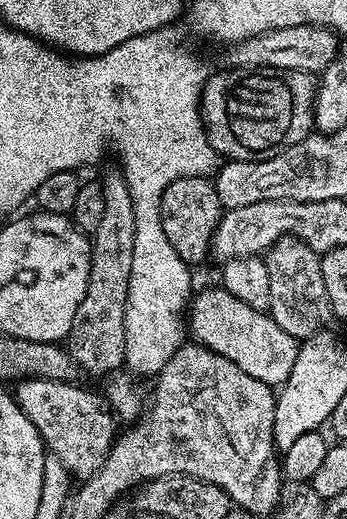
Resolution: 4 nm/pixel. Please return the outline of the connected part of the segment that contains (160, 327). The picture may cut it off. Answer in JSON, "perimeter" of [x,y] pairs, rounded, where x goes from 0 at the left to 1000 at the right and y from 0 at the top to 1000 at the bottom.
{"perimeter":[[[386,474],[383,476],[383,514],[375,520],[375,551],[366,555],[366,582],[363,582],[363,601],[357,603],[357,615],[363,617],[363,686],[360,707],[383,721],[403,724],[441,726],[458,721],[461,713],[476,707],[487,697],[490,686],[501,682],[510,671],[527,661],[530,647],[530,607],[545,592],[553,574],[553,539],[548,536],[545,507],[530,505],[513,486],[499,482],[496,489],[427,489],[427,474]]]}

